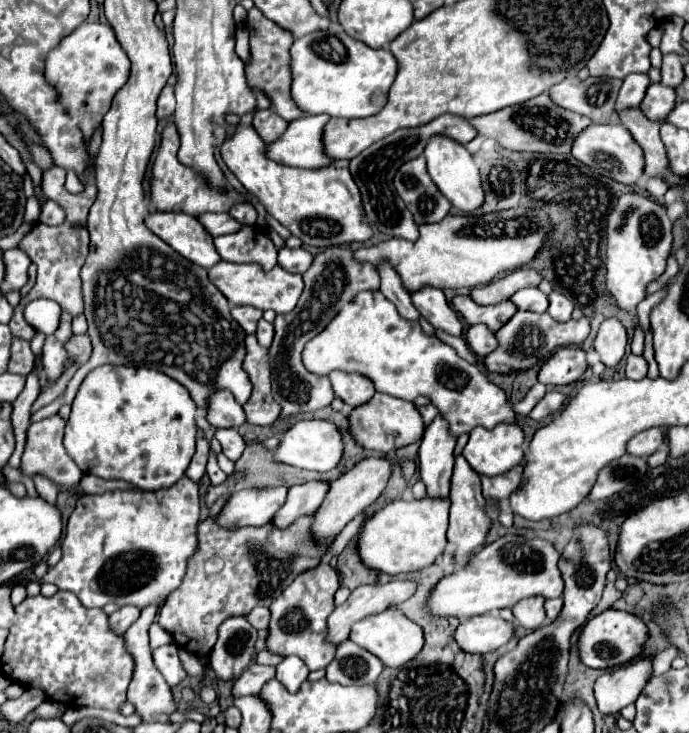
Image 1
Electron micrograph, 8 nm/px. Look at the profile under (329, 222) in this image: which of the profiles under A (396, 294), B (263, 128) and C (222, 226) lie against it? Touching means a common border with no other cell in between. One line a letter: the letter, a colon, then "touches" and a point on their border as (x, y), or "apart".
A: apart
B: touches (258, 134)
C: apart

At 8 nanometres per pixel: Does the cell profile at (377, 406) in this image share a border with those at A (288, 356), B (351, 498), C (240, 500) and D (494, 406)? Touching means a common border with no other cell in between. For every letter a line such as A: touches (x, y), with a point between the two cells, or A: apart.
A: apart
B: touches (380, 454)
C: apart
D: touches (394, 396)

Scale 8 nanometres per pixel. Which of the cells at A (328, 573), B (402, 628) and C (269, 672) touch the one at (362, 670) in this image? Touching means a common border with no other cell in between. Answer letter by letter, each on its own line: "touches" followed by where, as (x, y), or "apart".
A: touches (333, 656)
B: touches (368, 651)
C: apart

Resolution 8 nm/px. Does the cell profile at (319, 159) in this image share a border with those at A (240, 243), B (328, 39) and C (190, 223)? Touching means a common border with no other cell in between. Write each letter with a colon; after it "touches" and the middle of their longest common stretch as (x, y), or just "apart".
A: apart
B: touches (317, 114)
C: apart

